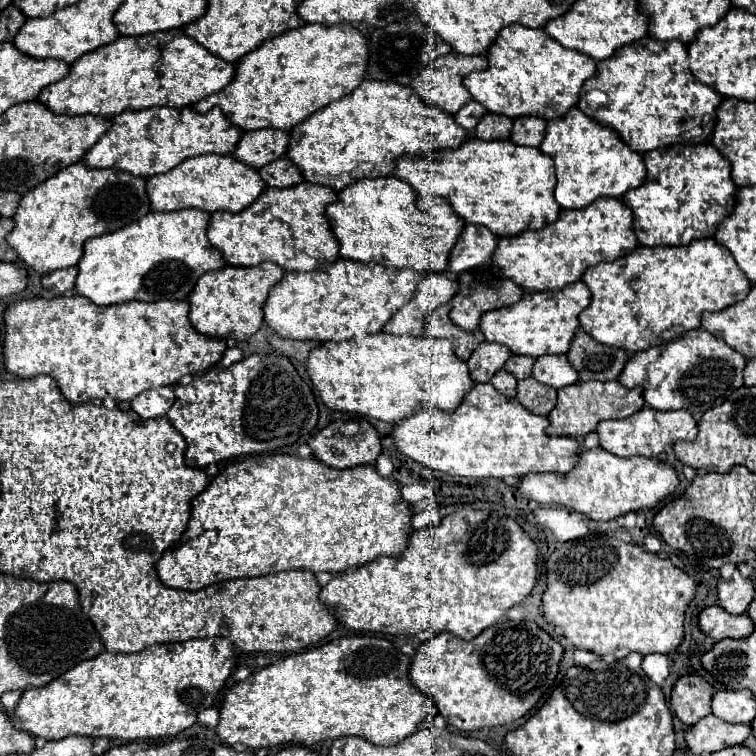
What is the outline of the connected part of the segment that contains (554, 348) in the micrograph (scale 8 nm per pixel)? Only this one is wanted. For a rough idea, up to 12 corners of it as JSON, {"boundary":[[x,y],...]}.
{"boundary":[[591,290],[527,292],[481,318],[487,342],[567,354]]}

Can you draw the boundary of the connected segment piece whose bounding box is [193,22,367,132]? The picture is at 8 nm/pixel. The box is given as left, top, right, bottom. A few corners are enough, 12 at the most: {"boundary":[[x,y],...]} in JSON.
{"boundary":[[305,24],[243,56],[219,106],[291,130],[355,90],[367,36]]}

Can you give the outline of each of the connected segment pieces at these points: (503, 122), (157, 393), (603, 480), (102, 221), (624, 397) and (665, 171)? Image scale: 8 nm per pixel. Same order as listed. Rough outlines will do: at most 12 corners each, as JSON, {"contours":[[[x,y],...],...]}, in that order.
{"contours":[[[487,114],[475,128],[481,140],[507,140],[513,120]],[[153,388],[131,400],[141,418],[165,416],[173,388]],[[585,450],[517,492],[589,520],[657,508],[679,476],[659,458]],[[71,164],[21,198],[7,242],[39,274],[151,212],[145,178]],[[577,382],[559,390],[547,434],[585,436],[645,406],[643,388]],[[709,142],[647,152],[627,192],[643,246],[711,236],[735,206],[731,162]]]}

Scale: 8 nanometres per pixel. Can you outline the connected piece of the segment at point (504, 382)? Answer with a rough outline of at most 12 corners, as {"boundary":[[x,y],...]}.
{"boundary":[[499,370],[491,384],[507,398],[515,398],[517,380]]}

